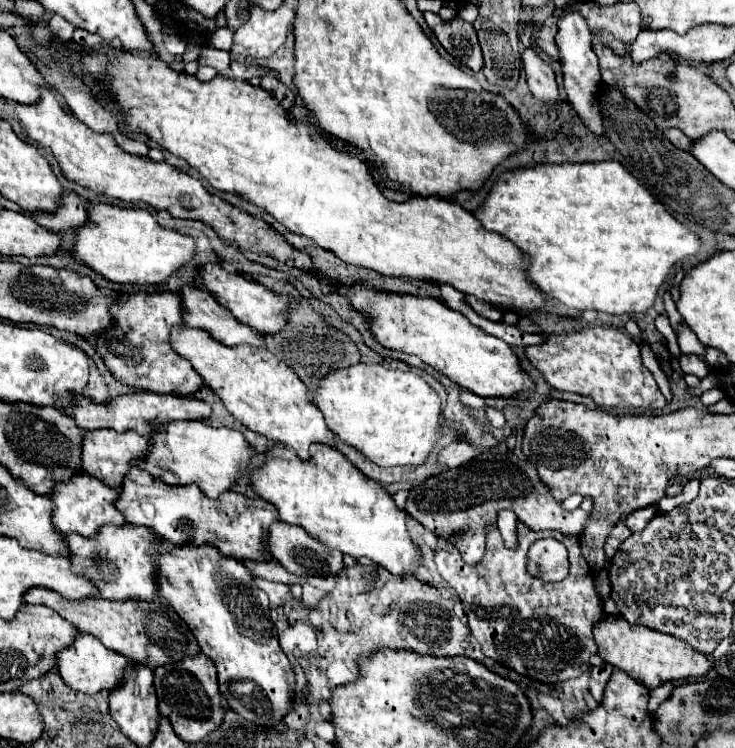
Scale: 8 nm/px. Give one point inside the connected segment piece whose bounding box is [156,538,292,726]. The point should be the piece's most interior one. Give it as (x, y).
(217, 597)

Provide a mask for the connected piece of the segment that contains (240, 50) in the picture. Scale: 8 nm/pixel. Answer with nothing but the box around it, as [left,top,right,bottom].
[230,4,294,60]

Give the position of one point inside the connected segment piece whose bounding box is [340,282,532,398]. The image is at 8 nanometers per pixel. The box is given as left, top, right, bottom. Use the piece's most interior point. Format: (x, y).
(444, 339)

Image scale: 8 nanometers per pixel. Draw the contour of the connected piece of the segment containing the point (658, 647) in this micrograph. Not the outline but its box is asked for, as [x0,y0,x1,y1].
[594,614,712,690]

